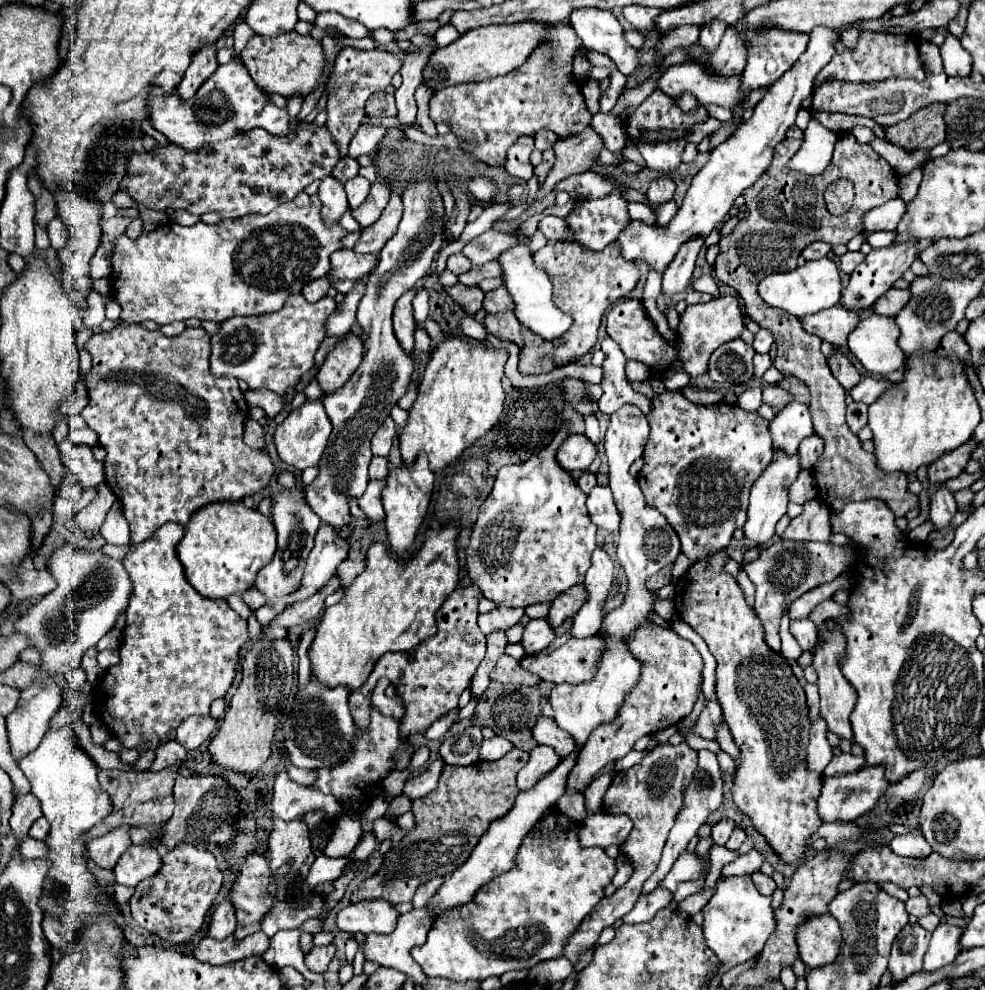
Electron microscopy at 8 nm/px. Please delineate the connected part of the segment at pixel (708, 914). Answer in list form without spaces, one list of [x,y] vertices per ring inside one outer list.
[[[748,875],[720,881],[710,903],[702,909],[702,915],[704,915],[702,927],[704,927],[706,945],[724,963],[720,973],[726,973],[734,965],[744,963],[754,955],[758,955],[776,927],[774,911],[770,907],[770,897],[760,895]]]

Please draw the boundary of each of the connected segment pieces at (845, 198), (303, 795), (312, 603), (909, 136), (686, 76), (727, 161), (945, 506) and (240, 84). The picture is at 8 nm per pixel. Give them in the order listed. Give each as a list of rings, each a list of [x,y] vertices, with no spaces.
[[[838,179],[830,183],[824,191],[826,209],[832,215],[844,215],[848,207],[852,207],[852,199],[854,199],[854,185],[850,179]]]
[[[282,769],[274,781],[274,789],[272,789],[272,811],[276,817],[284,819],[284,821],[292,821],[308,811],[316,811],[316,809],[324,809],[326,811],[326,819],[332,819],[340,813],[340,803],[332,797],[332,795],[324,795],[318,789],[310,789],[310,787],[302,787],[298,783],[294,783],[286,769]]]
[[[334,575],[326,585],[324,589],[320,589],[318,593],[314,593],[310,599],[306,601],[300,601],[300,603],[294,603],[292,607],[288,607],[288,611],[284,611],[280,615],[280,619],[276,619],[276,623],[272,625],[282,625],[282,627],[292,627],[292,625],[300,625],[300,623],[308,623],[312,621],[320,609],[324,609],[324,599],[330,595],[330,593],[336,593],[338,589],[342,587],[338,575]]]
[[[934,103],[916,111],[906,121],[884,127],[886,141],[906,151],[926,151],[936,147],[946,139],[946,123],[942,117],[944,109],[944,103]]]
[[[688,61],[662,71],[654,89],[668,97],[680,97],[684,91],[690,91],[704,105],[716,103],[732,109],[736,99],[740,99],[740,77],[708,75],[698,61]]]
[[[814,27],[810,31],[808,51],[796,61],[796,67],[792,67],[792,71],[786,71],[772,87],[768,87],[764,99],[756,105],[754,115],[736,129],[736,135],[732,135],[728,141],[724,141],[710,153],[710,161],[694,177],[684,197],[684,203],[670,221],[670,225],[662,229],[656,225],[644,225],[640,221],[630,221],[630,225],[626,227],[626,231],[622,231],[618,239],[624,259],[642,259],[654,271],[664,273],[682,243],[692,237],[706,237],[714,227],[724,223],[724,217],[732,209],[736,197],[740,197],[742,191],[750,187],[772,163],[774,145],[778,145],[786,137],[786,131],[794,125],[802,99],[812,97],[814,77],[832,59],[836,41],[840,41],[840,35],[836,35],[834,29]]]
[[[938,487],[930,499],[930,519],[936,525],[936,529],[946,529],[956,513],[958,505],[954,499],[954,493],[946,487]]]
[[[240,59],[218,65],[208,83],[204,83],[204,87],[200,87],[200,91],[196,91],[196,95],[188,103],[180,103],[180,99],[176,99],[176,93],[164,95],[160,87],[152,87],[152,99],[148,107],[154,129],[164,133],[174,145],[186,151],[198,151],[210,141],[224,141],[256,127],[266,129],[274,137],[284,137],[288,135],[290,123],[288,111],[276,107],[270,97],[256,87]]]

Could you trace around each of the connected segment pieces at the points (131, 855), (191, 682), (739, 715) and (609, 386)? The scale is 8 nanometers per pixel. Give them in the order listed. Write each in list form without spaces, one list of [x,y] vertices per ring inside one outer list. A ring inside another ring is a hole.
[[[162,827],[152,831],[150,843],[132,845],[118,859],[118,863],[114,867],[114,875],[116,875],[118,885],[136,887],[142,879],[152,877],[152,875],[156,875],[160,871],[160,867],[162,867],[162,857],[158,853],[160,837],[162,837]]]
[[[166,523],[150,539],[134,545],[130,553],[122,559],[122,565],[126,567],[134,583],[134,595],[126,611],[120,663],[110,667],[104,679],[94,687],[94,697],[98,701],[92,701],[92,705],[96,707],[96,711],[100,711],[98,717],[108,725],[108,729],[122,743],[124,749],[156,749],[168,743],[170,733],[184,719],[192,715],[208,715],[212,701],[224,697],[230,689],[236,675],[238,651],[248,641],[246,621],[228,607],[226,599],[214,601],[202,597],[186,581],[182,563],[178,563],[174,553],[182,535],[182,525]]]
[[[714,551],[708,557],[692,563],[692,567],[678,579],[674,605],[682,621],[686,621],[708,645],[716,659],[716,699],[722,707],[724,721],[730,727],[734,743],[740,749],[740,759],[734,773],[732,801],[750,817],[752,827],[764,835],[772,851],[782,863],[790,865],[802,859],[808,839],[822,825],[816,811],[816,801],[822,789],[822,775],[806,767],[806,747],[810,733],[808,705],[804,689],[794,677],[790,665],[782,655],[768,651],[764,643],[764,629],[756,611],[746,603],[736,579],[724,571],[728,561],[726,551]]]
[[[606,337],[600,345],[600,349],[604,351],[606,359],[604,359],[604,381],[602,381],[602,389],[604,395],[600,397],[598,405],[600,411],[604,415],[612,415],[612,411],[620,409],[624,403],[634,403],[636,407],[640,407],[641,411],[648,415],[652,410],[651,400],[645,395],[638,395],[624,373],[624,353],[620,351],[618,343],[612,341],[610,337]]]

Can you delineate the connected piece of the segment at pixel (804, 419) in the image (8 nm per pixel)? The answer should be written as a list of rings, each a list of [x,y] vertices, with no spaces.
[[[796,401],[788,403],[770,423],[770,433],[776,451],[782,451],[786,455],[796,453],[800,441],[814,433],[808,405]]]

